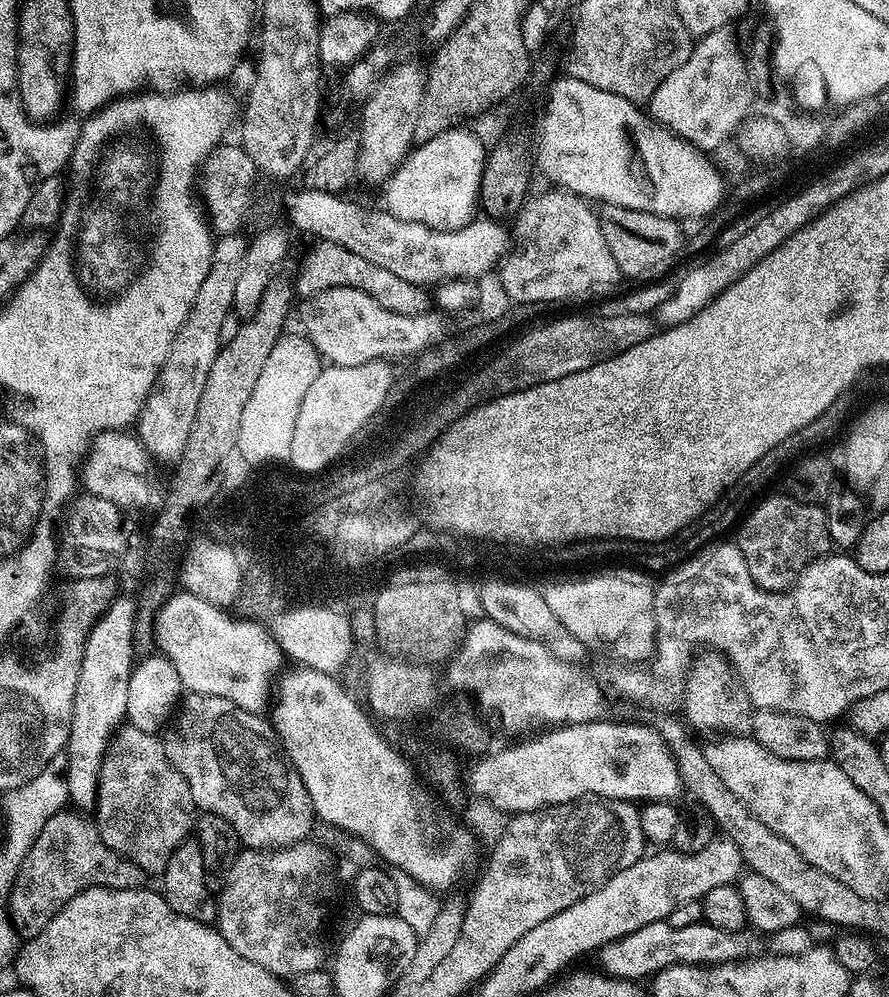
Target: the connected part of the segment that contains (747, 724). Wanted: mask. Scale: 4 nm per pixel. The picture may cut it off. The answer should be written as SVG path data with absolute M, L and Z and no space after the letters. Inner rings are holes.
M704 650L688 665L684 678L684 695L682 697L682 709L684 716L688 719L689 729L697 728L700 732L720 732L716 734L727 734L729 736L742 736L751 733L753 707L746 690L740 684L740 678L728 662L728 657L711 650Z

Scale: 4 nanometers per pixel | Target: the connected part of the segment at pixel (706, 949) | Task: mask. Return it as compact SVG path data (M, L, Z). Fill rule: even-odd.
M659 920L642 926L632 934L624 935L614 942L607 943L596 953L599 969L605 975L637 981L656 975L670 965L698 965L736 963L740 957L740 931L720 930L704 921L690 926L670 926L668 921Z

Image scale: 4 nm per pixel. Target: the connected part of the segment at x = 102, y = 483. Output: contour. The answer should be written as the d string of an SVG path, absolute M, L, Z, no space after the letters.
M124 430L98 433L94 437L94 443L83 457L82 467L78 472L79 483L87 495L109 499L110 502L116 503L121 510L128 510L128 508L159 509L160 505L164 503L165 489L163 487L160 489L159 478L154 473L148 472L148 463L150 463L148 451L144 449L143 444L135 435L128 435L132 434Z

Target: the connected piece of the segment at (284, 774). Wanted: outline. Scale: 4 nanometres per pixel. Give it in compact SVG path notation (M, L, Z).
M188 694L183 697L162 739L170 762L178 774L186 778L186 786L190 786L190 794L197 809L226 818L226 822L234 826L241 845L249 849L287 848L290 844L299 844L311 837L308 835L314 825L312 803L306 794L306 786L302 786L298 770L289 765L288 757L279 743L271 735L259 736L248 725L255 720L258 720L257 713L242 710L226 698Z

